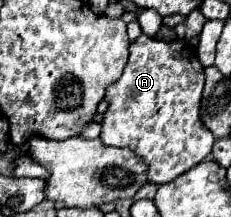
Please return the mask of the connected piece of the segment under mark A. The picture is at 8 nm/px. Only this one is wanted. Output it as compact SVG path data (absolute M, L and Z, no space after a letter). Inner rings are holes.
M141 34L137 42L129 44L129 62L123 76L107 88L109 110L103 118L103 132L101 123L92 122L79 137L94 139L101 133L107 146L131 148L147 162L149 182L167 184L203 162L213 148L215 138L199 118L203 84L203 66L189 42L161 42Z

